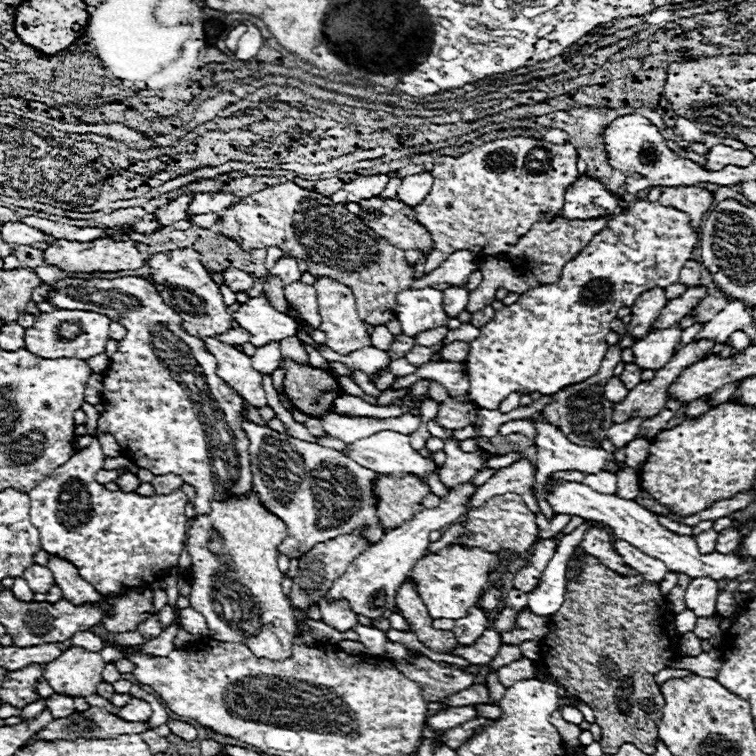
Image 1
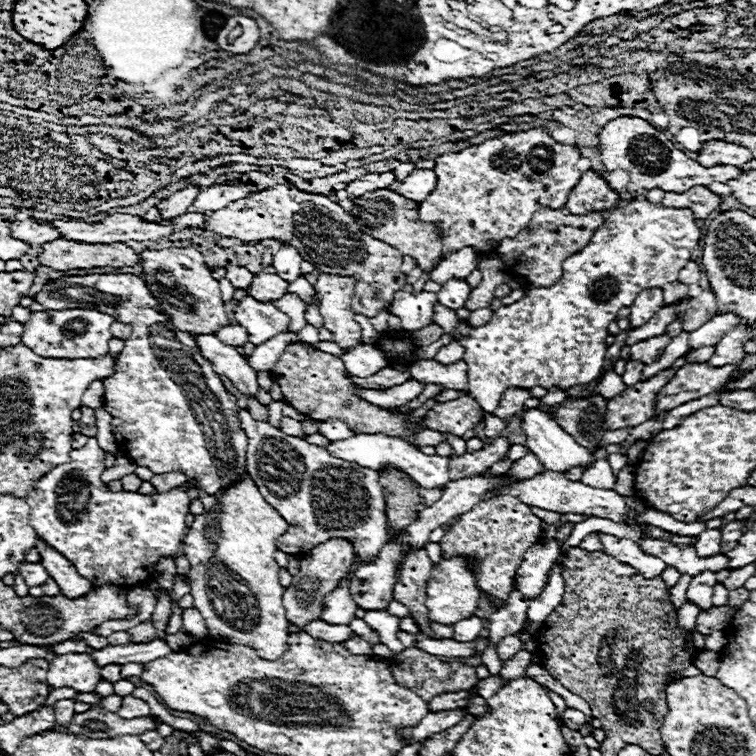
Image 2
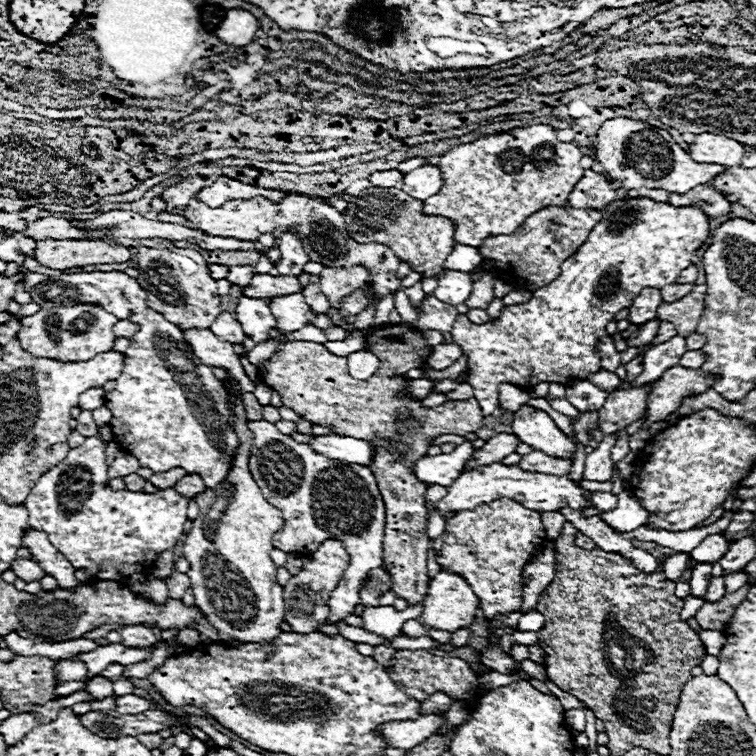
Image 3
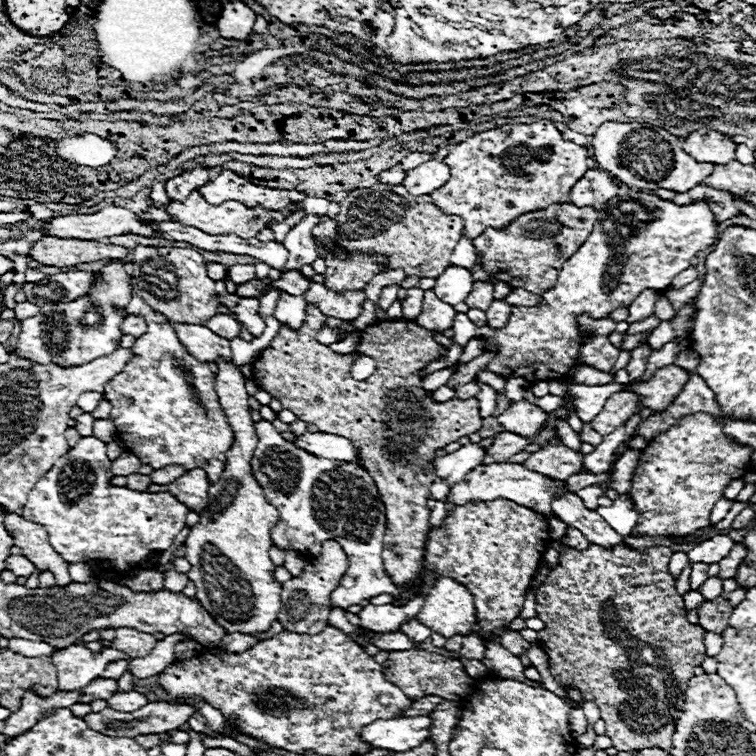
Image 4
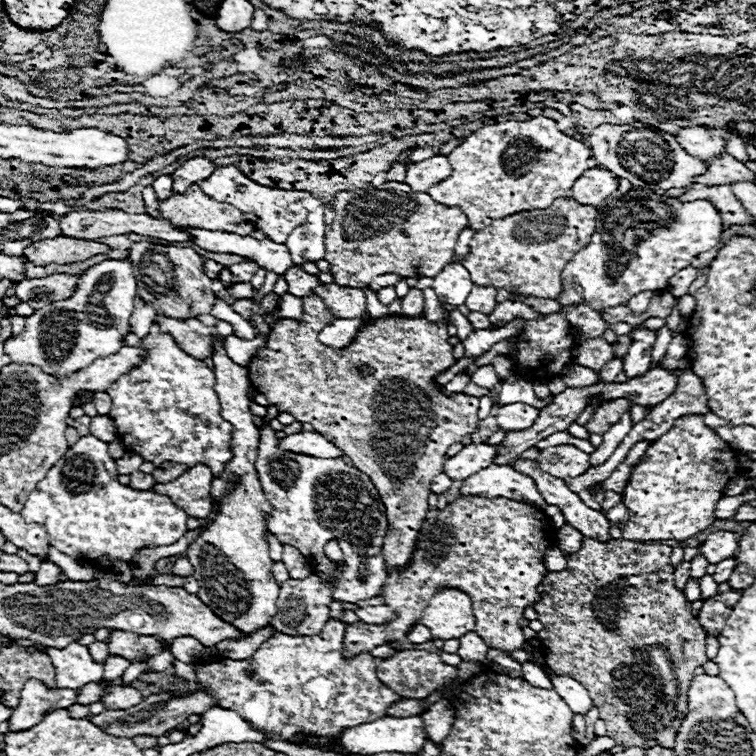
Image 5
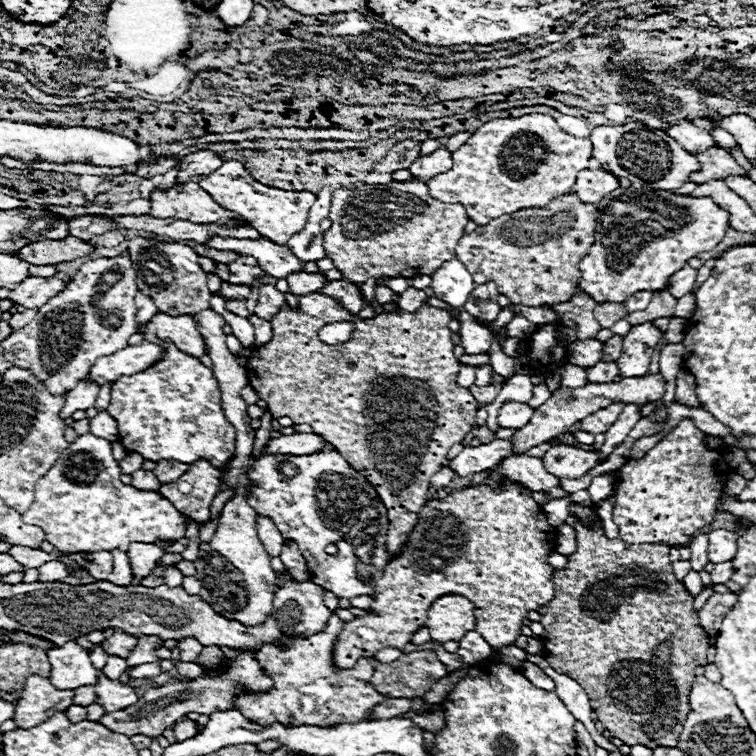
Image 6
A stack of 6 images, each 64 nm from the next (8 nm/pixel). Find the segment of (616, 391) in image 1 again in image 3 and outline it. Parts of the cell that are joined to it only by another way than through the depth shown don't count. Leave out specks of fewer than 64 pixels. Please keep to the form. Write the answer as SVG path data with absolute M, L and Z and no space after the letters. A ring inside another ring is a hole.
M608 370L594 372L594 374L590 374L586 380L592 382L592 384L596 384L596 386L600 386L602 390L608 390L608 392L614 392L614 390L622 384L622 380L620 380L614 372L608 372Z

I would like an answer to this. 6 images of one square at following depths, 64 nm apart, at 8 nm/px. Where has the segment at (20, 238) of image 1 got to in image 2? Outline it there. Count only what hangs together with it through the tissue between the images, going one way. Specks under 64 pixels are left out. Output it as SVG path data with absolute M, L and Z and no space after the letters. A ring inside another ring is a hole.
M14 222L12 224L12 234L16 234L18 238L22 238L24 242L32 242L32 244L40 244L40 242L48 242L52 238L62 238L60 232L50 224L50 222Z

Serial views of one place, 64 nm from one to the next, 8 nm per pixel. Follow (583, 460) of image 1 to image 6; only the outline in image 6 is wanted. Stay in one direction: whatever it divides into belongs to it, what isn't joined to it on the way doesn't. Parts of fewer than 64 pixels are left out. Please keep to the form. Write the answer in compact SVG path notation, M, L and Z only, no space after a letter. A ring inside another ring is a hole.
M504 402L500 412L498 412L498 424L502 428L522 428L530 422L534 410L528 406L528 404L522 404L522 402Z

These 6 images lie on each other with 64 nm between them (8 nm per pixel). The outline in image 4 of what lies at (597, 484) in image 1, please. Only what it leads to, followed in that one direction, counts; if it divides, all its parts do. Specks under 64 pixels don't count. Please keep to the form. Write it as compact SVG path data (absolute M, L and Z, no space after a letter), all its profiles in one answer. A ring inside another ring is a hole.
M618 426L614 432L606 434L604 440L594 448L594 452L586 454L584 470L586 472L606 472L606 470L610 470L612 454L624 442L624 436L626 436L626 426Z

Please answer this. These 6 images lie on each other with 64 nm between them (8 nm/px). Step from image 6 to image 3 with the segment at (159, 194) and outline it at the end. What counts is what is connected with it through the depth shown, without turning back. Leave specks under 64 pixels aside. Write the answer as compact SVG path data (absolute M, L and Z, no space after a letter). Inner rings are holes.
M290 192L290 196L280 204L270 204L266 198L252 198L252 200L232 200L226 202L220 208L210 208L204 202L200 202L196 196L190 200L186 208L178 208L176 214L188 218L190 224L194 224L198 230L204 230L206 234L228 234L232 238L258 238L264 232L274 232L278 228L282 230L296 230L300 238L304 238L304 248L308 254L312 254L312 262L322 262L324 266L352 266L352 264L364 264L368 270L372 270L372 278L368 278L368 286L376 286L376 296L382 298L390 290L400 288L400 280L394 278L398 270L398 258L380 244L356 244L350 238L348 224L344 216L322 204L322 198L310 198L304 194Z

